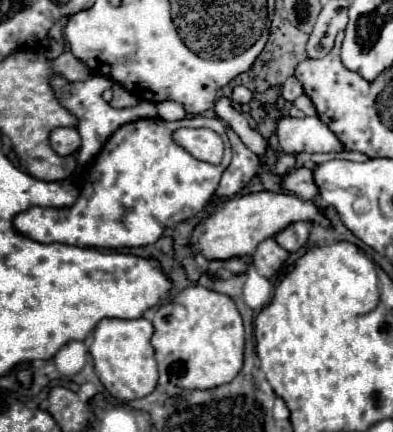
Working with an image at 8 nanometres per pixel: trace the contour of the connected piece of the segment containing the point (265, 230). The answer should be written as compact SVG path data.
M250 192L242 194L236 198L230 198L224 202L222 208L218 208L214 214L208 216L204 232L200 236L200 254L206 260L226 260L232 256L252 256L256 246L266 240L276 236L280 230L284 230L288 224L294 222L316 222L324 228L332 228L330 220L324 216L322 208L316 206L310 200L302 200L296 194L288 192Z

